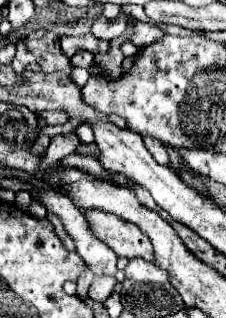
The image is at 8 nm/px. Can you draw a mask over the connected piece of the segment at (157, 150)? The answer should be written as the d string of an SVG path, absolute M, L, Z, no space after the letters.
M144 137L144 145L148 147L148 151L152 153L152 157L160 163L160 165L168 165L170 159L168 159L168 153L166 153L166 147L162 143L156 143L156 139L148 139Z

